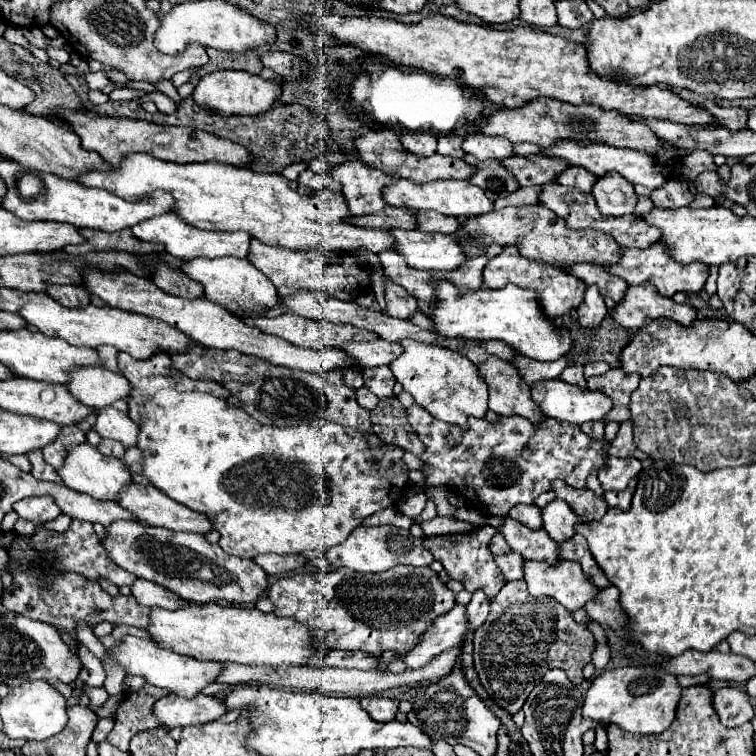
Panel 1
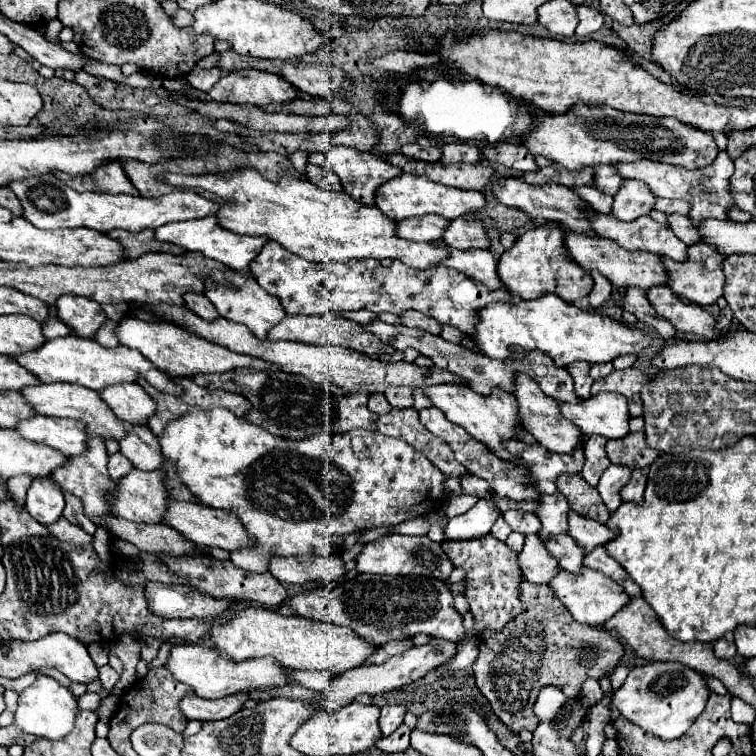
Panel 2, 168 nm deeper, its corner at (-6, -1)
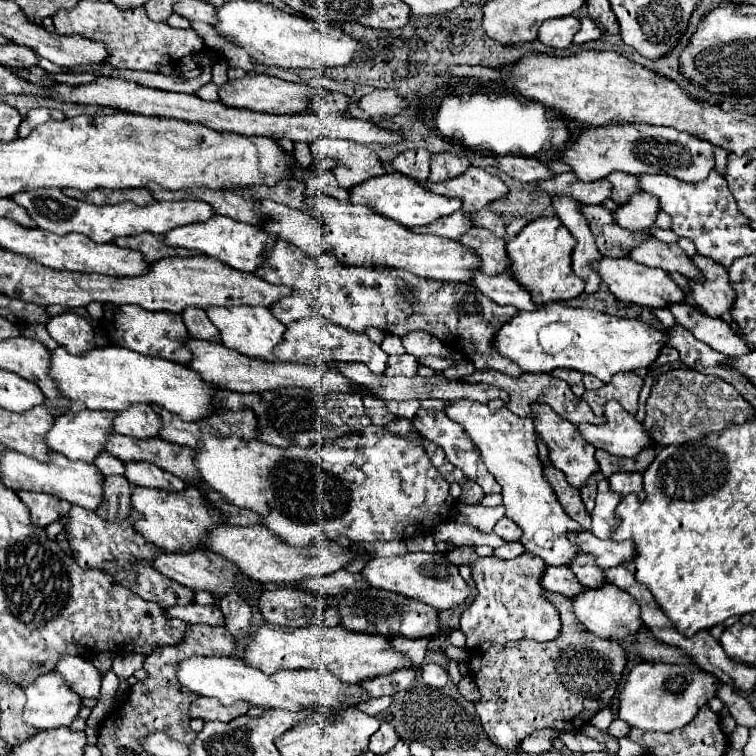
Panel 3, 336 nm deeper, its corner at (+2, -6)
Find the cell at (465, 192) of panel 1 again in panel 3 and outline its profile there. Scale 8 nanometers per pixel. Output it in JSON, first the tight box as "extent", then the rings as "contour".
{"extent":[349,172,461,228],"contour":[[[389,172],[389,174],[373,178],[373,180],[365,180],[365,184],[353,186],[349,190],[349,202],[371,206],[379,214],[403,224],[405,228],[425,226],[425,224],[431,224],[433,220],[437,220],[441,216],[449,216],[449,214],[461,210],[461,200],[433,194],[427,188],[423,188],[417,180],[413,180],[405,174],[399,174],[399,172]]]}

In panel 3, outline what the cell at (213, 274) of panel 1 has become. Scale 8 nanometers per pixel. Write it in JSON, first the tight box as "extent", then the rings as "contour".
{"extent":[207,306,285,360],"contour":[[[253,306],[253,308],[209,308],[207,310],[209,320],[219,328],[223,344],[245,354],[251,358],[263,358],[263,360],[275,360],[273,348],[281,342],[285,326],[271,314],[269,308]]]}

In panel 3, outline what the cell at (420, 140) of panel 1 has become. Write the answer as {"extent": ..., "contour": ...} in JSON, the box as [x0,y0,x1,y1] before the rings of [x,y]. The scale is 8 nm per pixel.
{"extent":[391,148,429,182],"contour":[[[415,148],[415,150],[405,150],[403,154],[399,154],[393,162],[391,168],[413,178],[419,182],[425,182],[429,176],[429,152],[423,148]]]}

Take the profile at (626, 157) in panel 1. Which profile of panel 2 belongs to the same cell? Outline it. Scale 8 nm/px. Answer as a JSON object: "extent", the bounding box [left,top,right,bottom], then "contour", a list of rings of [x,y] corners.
{"extent":[613,151,733,223],"contour":[[[719,151],[717,159],[703,169],[689,171],[685,167],[669,167],[667,163],[653,163],[649,159],[633,161],[633,163],[615,163],[613,169],[619,177],[625,179],[641,179],[649,185],[655,197],[667,197],[667,199],[685,199],[691,203],[689,219],[691,223],[699,223],[707,217],[727,219],[727,207],[731,207],[731,195],[729,195],[729,177],[733,175],[733,161],[725,151]]]}

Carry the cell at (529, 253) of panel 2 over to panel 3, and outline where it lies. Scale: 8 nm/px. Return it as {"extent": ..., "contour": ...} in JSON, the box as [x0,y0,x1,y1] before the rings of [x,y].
{"extent":[507,216,585,302],"contour":[[[541,216],[529,222],[511,242],[507,242],[509,260],[513,264],[511,274],[531,292],[533,302],[567,302],[585,290],[585,282],[575,276],[571,268],[573,244],[577,244],[577,240],[573,240],[573,234],[561,224],[557,216]]]}

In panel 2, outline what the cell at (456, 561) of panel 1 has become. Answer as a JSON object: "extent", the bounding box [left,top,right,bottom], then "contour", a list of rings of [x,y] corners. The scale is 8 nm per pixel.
{"extent":[441,533,523,633],"contour":[[[491,533],[481,539],[443,541],[441,545],[451,563],[467,573],[465,597],[469,599],[469,607],[475,615],[475,629],[479,633],[487,627],[493,631],[503,629],[505,623],[523,609],[519,601],[519,583],[523,581],[523,575],[517,567],[517,553],[513,553],[503,541],[495,539]]]}

